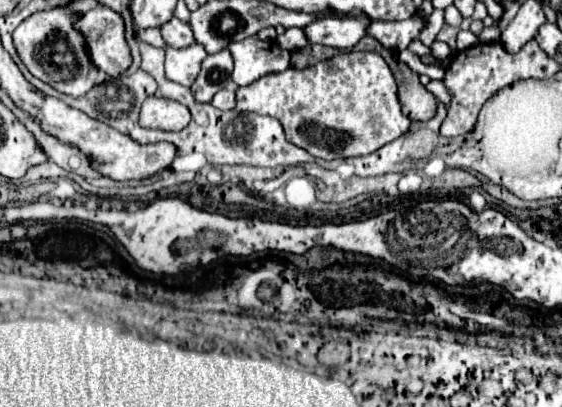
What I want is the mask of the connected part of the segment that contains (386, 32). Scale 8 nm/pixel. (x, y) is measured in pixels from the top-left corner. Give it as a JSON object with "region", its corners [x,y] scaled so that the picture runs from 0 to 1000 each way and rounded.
{"region":[[[735,39],[714,54],[660,54],[657,88],[671,93],[685,118],[721,123],[728,103],[738,98],[756,64],[760,49],[749,39]]]}

